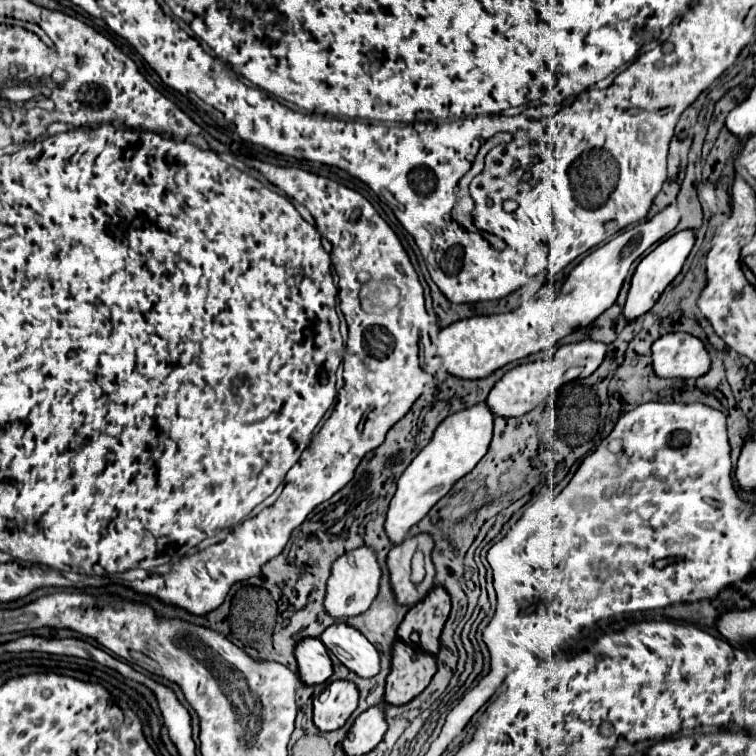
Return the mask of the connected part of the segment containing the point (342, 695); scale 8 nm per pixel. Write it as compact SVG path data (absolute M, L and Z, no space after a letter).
M331 682L323 694L317 696L317 702L313 702L313 724L321 732L333 732L341 728L357 708L357 700L359 690L353 682Z

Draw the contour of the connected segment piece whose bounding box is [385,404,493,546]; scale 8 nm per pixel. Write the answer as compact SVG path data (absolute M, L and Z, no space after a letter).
M485 404L461 410L447 416L435 430L431 442L415 456L397 482L397 492L389 504L385 534L393 546L401 544L413 524L417 524L425 514L453 488L453 484L469 474L477 462L485 456L493 434L493 414Z

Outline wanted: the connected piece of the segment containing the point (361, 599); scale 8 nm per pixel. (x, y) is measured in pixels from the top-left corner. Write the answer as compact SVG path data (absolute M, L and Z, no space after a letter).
M361 546L361 548L355 548L351 552L343 554L341 558L337 558L333 562L331 578L327 580L327 594L325 594L325 602L323 602L325 612L335 620L363 614L377 596L379 578L381 578L381 568L379 568L379 564L375 560L375 552L371 548Z

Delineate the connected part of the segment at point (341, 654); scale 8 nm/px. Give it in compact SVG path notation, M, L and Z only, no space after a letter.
M333 624L323 632L321 642L359 678L373 678L379 672L379 652L355 628Z

